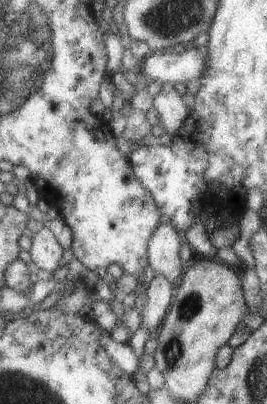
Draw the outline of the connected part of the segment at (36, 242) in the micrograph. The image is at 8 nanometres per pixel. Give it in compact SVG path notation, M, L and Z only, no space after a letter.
M46 226L35 233L32 239L32 246L29 250L32 261L39 267L49 272L54 272L60 268L64 250L59 245L57 238Z

